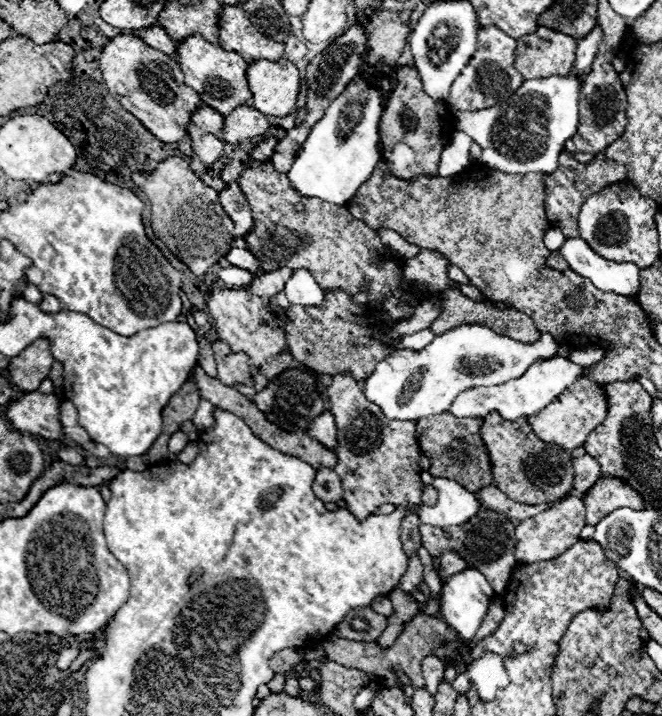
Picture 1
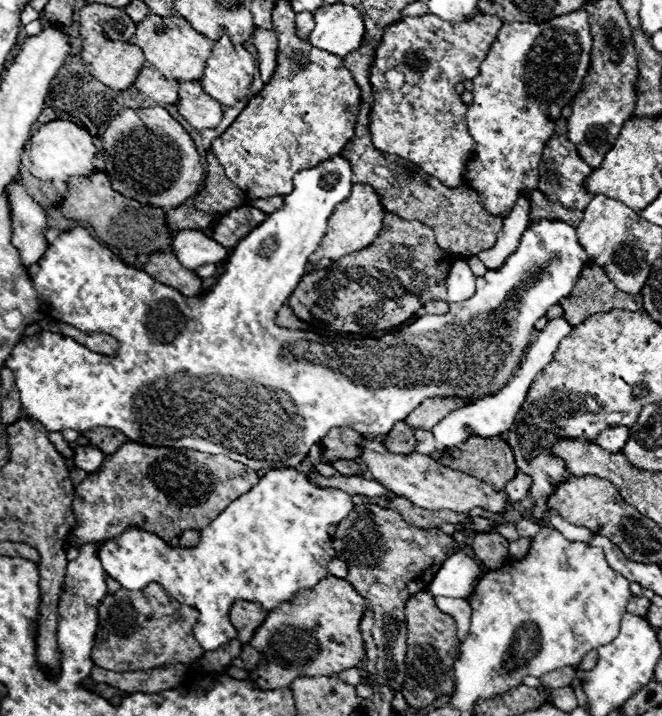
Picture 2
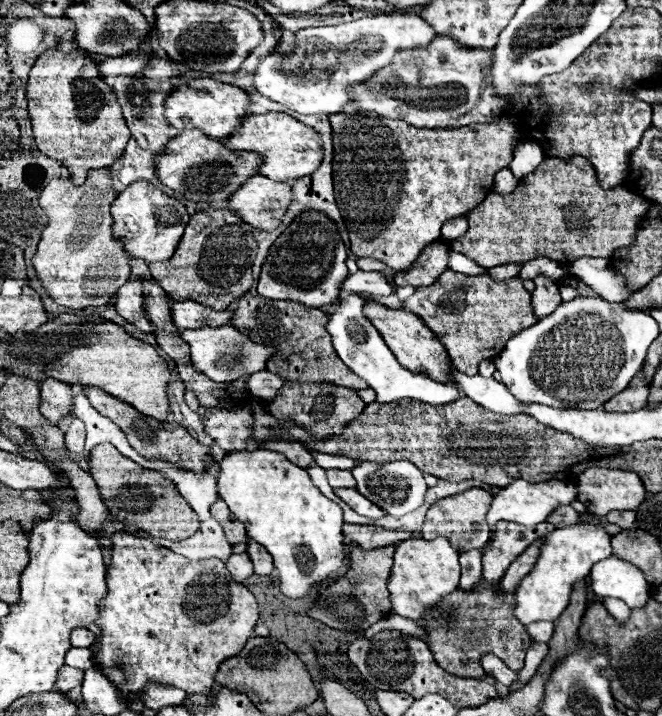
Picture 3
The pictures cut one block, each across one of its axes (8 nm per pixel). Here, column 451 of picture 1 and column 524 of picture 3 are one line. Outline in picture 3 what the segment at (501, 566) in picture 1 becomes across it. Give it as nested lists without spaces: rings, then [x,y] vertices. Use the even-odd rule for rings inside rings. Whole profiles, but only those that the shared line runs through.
[[[500,522],[496,526],[496,536],[486,550],[482,550],[482,576],[486,582],[498,582],[508,566],[536,540],[552,532],[550,522],[536,524],[532,528],[520,526],[516,522]]]

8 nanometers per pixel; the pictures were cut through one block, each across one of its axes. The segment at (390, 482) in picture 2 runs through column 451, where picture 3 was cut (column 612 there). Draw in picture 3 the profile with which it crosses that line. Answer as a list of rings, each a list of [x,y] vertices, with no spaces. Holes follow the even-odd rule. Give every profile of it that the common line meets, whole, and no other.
[[[588,468],[576,482],[578,500],[594,516],[606,516],[610,510],[636,510],[646,498],[642,480],[634,472]]]

